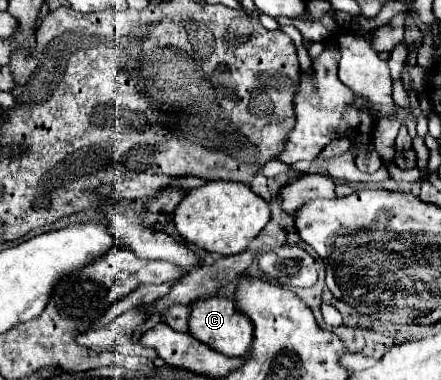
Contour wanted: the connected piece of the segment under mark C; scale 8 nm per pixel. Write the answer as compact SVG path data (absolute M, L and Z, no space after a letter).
M213 296L213 298L205 298L205 300L191 304L189 334L225 356L245 358L247 350L253 342L253 322L249 322L249 318L245 318L245 314L235 310L233 300L229 300L225 296Z

